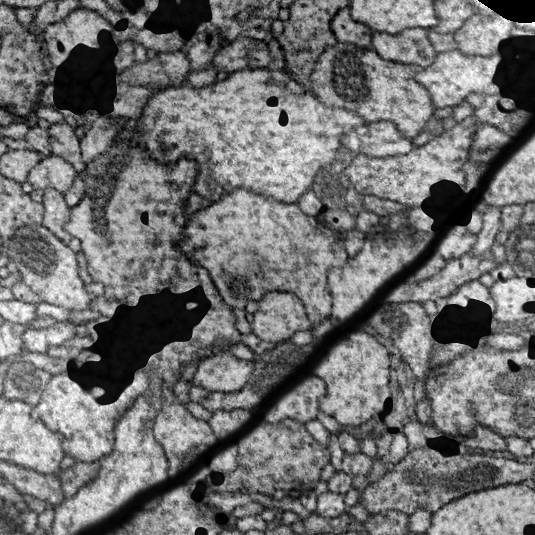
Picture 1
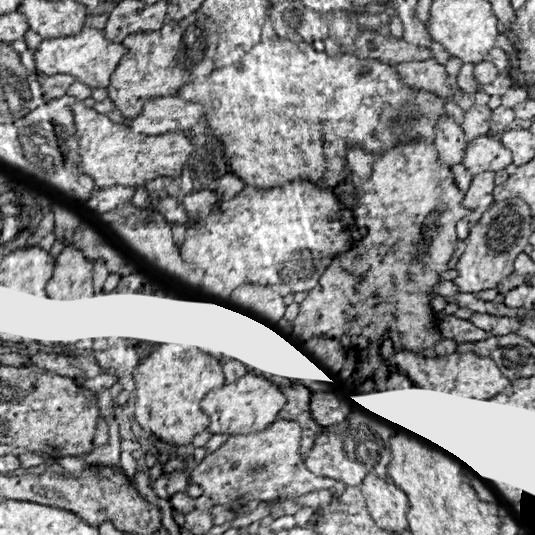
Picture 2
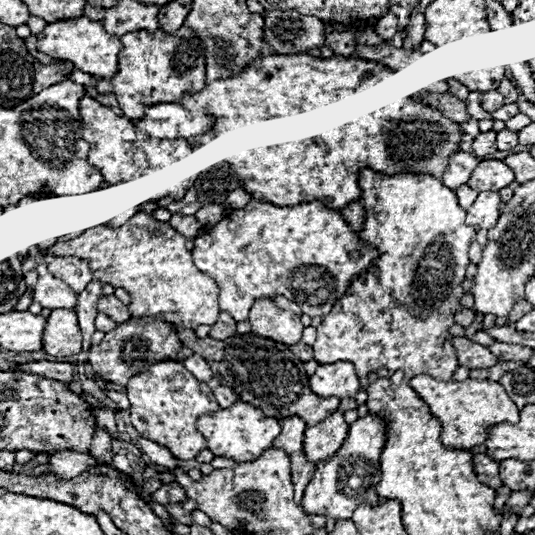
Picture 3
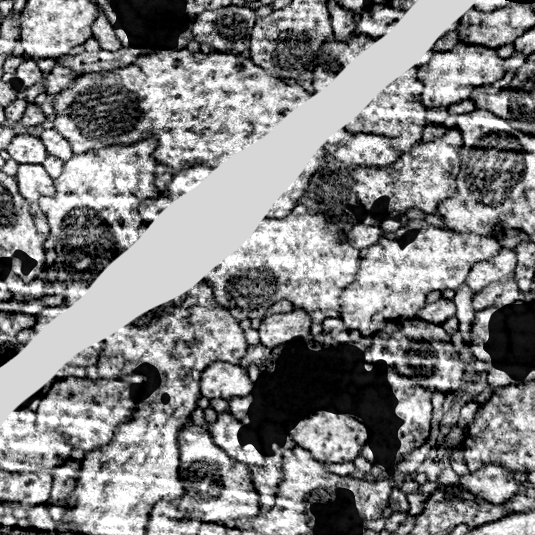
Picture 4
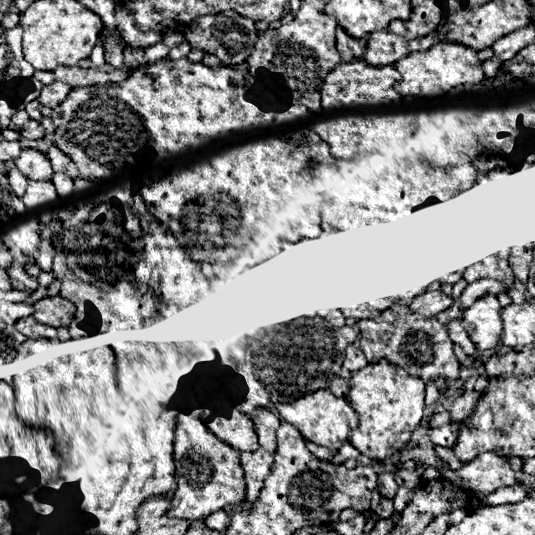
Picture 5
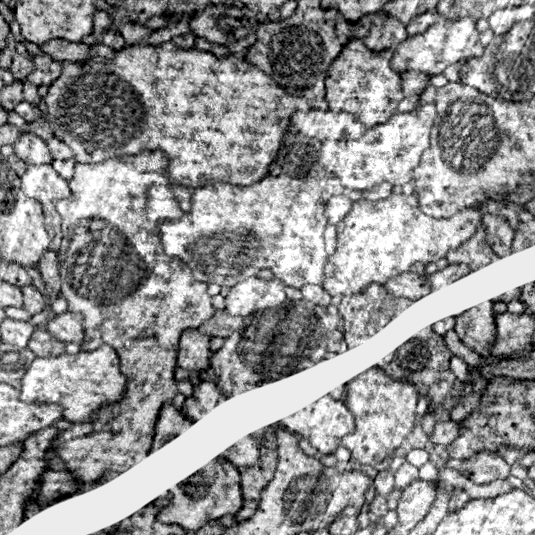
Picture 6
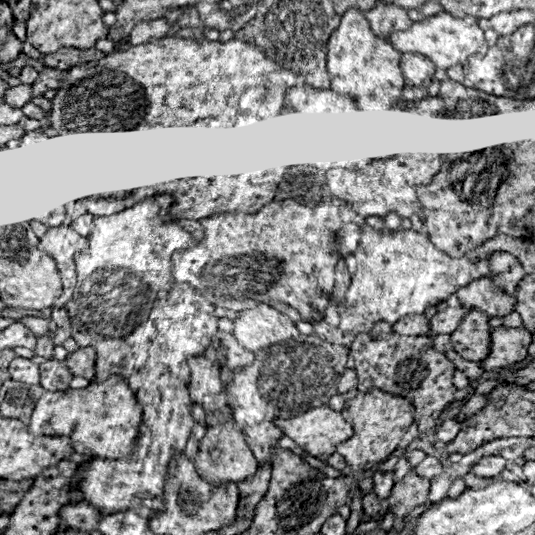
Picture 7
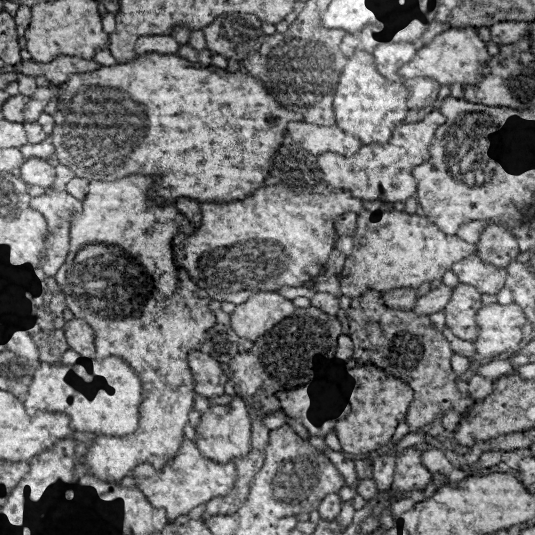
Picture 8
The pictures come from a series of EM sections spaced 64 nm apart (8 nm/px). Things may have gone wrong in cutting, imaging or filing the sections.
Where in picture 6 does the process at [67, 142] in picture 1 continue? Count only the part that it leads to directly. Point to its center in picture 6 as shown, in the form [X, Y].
[29, 113]

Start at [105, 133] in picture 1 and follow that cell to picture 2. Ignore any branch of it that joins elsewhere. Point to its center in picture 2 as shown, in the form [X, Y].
[449, 139]

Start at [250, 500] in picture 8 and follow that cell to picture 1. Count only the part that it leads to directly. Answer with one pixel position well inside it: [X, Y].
[284, 456]

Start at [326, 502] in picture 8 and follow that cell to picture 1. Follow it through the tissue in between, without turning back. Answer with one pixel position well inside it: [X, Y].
[330, 505]

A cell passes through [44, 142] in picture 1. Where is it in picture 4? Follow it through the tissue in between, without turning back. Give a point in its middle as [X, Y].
[13, 113]

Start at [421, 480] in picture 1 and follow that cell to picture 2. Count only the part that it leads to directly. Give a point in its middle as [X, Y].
[101, 494]

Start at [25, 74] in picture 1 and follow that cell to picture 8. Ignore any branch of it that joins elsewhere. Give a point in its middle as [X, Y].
[0, 40]

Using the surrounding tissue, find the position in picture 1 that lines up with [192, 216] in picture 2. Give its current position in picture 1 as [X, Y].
[343, 229]

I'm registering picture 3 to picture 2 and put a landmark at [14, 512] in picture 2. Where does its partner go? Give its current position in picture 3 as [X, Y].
[13, 507]

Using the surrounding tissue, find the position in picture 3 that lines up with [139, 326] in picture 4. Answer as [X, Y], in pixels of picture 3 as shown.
[420, 327]

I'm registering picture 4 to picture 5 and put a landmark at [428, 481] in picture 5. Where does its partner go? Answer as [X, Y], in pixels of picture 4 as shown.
[438, 491]

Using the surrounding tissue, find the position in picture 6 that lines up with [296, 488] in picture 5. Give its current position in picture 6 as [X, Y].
[293, 494]

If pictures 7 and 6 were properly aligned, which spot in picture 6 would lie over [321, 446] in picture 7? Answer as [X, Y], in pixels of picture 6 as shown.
[326, 438]

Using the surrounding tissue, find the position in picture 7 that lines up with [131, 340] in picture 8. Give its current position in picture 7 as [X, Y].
[134, 356]

